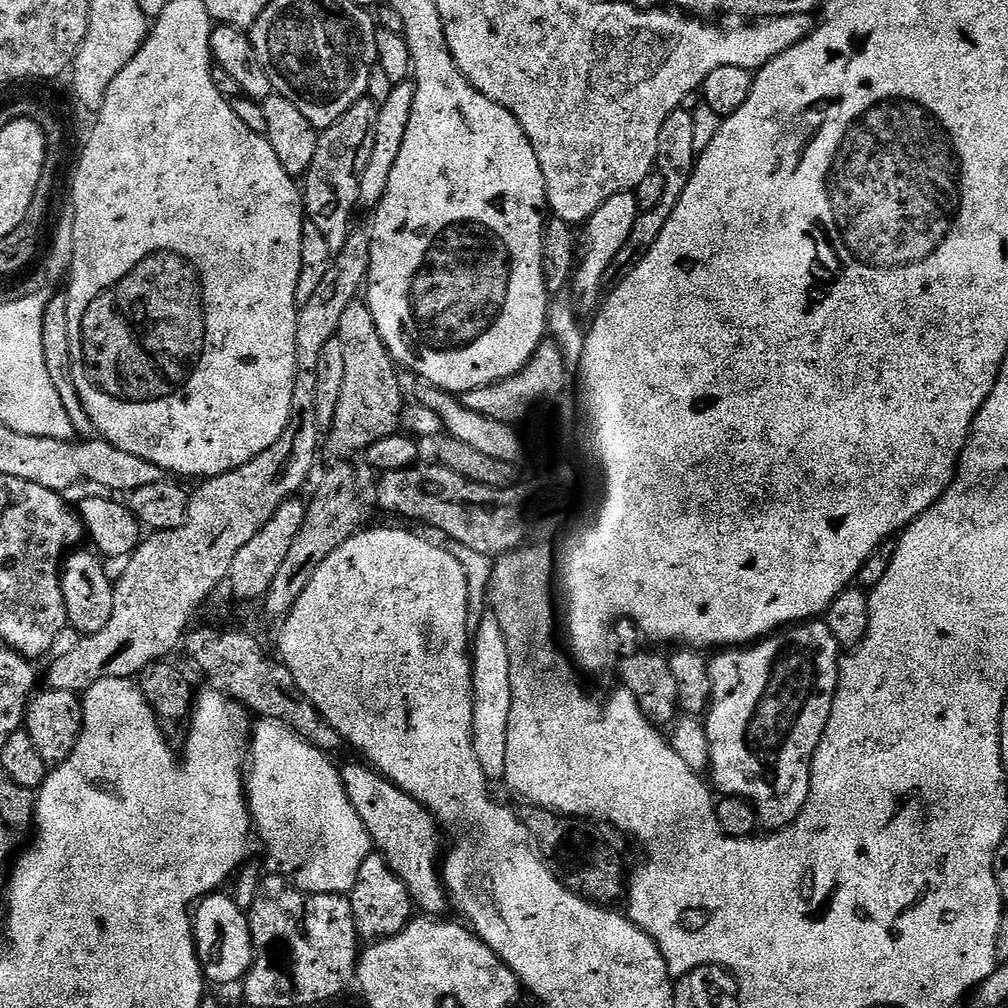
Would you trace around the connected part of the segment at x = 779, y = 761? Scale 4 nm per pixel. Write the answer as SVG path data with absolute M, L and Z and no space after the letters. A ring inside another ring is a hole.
M817 618L802 624L791 625L763 640L739 648L720 650L711 657L708 670L713 686L712 701L702 723L706 730L706 738L710 742L710 777L717 789L721 788L724 796L739 796L747 800L756 810L759 827L764 830L779 830L788 827L798 818L802 806L806 806L806 798L810 794L810 778L812 777L812 759L818 750L818 742L822 742L822 734L826 730L826 722L830 722L830 710L834 706L834 694L840 681L840 658L842 649L839 642L830 634L830 626L823 619Z

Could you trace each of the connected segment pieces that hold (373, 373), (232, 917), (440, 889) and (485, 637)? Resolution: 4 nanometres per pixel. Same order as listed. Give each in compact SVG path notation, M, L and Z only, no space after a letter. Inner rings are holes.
M363 299L350 302L342 314L338 338L342 342L342 358L346 361L346 378L342 382L342 398L338 398L338 410L327 433L326 444L332 447L336 456L348 456L351 452L364 454L380 439L390 438L401 431L402 417L406 412L401 373L378 334L374 314L370 314Z
M224 895L206 896L194 909L196 952L200 955L200 964L209 981L239 985L256 960L256 947L248 925L248 912L238 907L231 895Z
M359 763L343 765L340 768L340 777L346 786L346 794L354 806L354 810L358 810L358 818L362 818L362 822L370 834L375 851L384 856L388 865L394 870L394 874L398 874L398 878L402 878L406 890L412 895L413 905L419 911L420 908L424 911L421 913L447 913L444 911L450 908L450 897L442 879L441 869L438 867L438 861L442 856L442 848L440 852L440 836L442 837L440 825L417 800L410 798L401 788L384 779L379 772L373 770L367 763Z
M489 610L484 612L482 622L474 629L470 646L472 653L472 689L474 706L474 752L479 765L489 781L501 781L506 768L507 733L510 709L513 702L510 683L510 654L506 647L506 636L498 618Z

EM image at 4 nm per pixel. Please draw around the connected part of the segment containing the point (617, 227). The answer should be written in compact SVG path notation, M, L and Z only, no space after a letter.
M623 192L614 194L614 198L606 198L598 210L589 218L586 227L582 232L582 240L588 245L583 245L582 255L579 257L574 273L574 291L575 299L579 307L595 309L601 303L602 292L600 296L600 287L605 287L608 267L618 258L622 246L626 246L626 238L630 238L630 230L634 230L634 222L638 222L641 211L636 201L635 192Z

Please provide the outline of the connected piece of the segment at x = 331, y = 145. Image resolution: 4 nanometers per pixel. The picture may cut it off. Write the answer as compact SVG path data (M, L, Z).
M365 98L350 106L350 110L346 110L338 122L323 129L318 138L314 162L310 162L310 170L302 178L306 219L314 222L318 230L322 230L333 253L340 252L342 246L346 246L346 238L354 227L352 215L360 204L362 174L366 171L366 166L370 166L370 157L374 151L379 109L380 106L373 100Z

